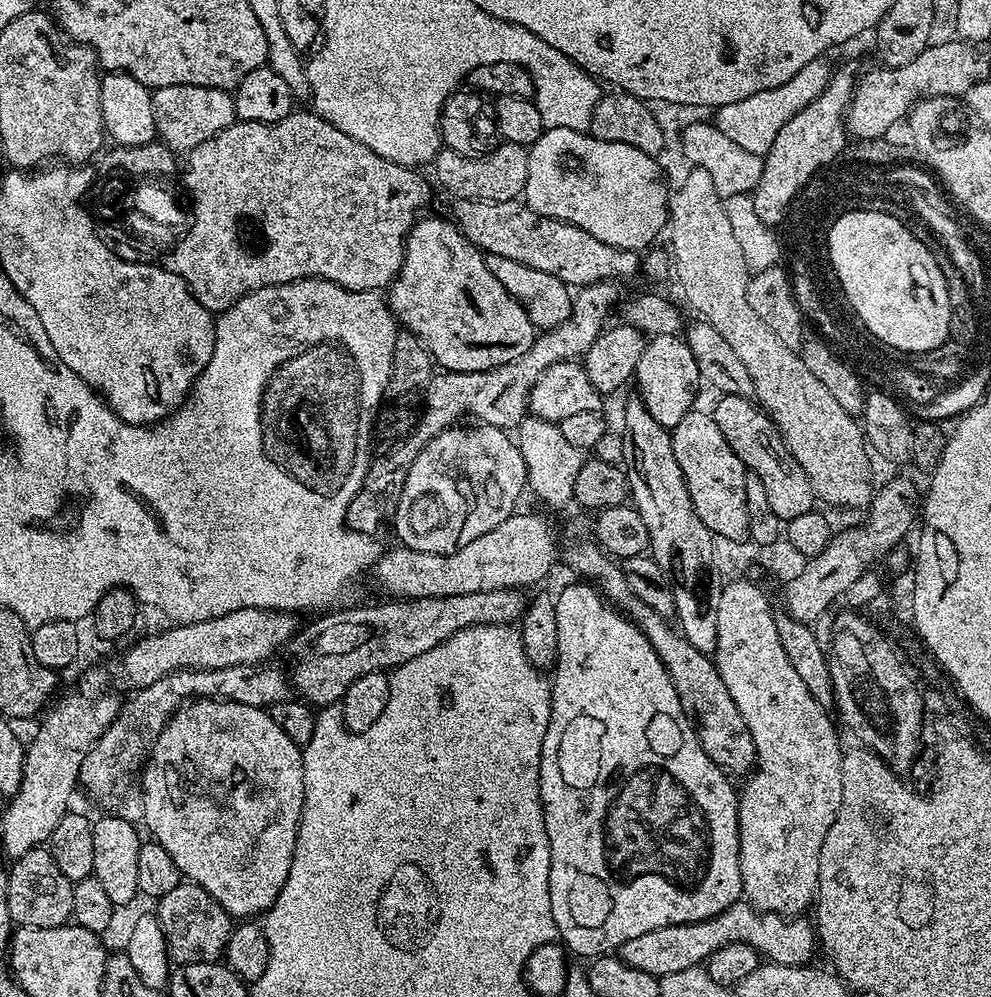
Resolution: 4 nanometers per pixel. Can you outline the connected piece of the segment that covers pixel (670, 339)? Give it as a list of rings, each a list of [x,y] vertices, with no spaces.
[[[653,336],[645,343],[644,353],[636,367],[634,385],[638,391],[638,398],[650,410],[654,420],[662,425],[663,428],[671,429],[686,418],[686,414],[693,411],[696,400],[696,387],[702,384],[702,377],[698,370],[698,362],[694,362],[694,354],[690,354],[690,346],[687,339],[680,336]]]

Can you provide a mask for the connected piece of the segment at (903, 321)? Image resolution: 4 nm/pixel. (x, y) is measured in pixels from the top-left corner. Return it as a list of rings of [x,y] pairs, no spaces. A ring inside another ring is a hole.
[[[884,211],[842,213],[828,243],[828,257],[838,274],[838,282],[842,282],[852,311],[872,334],[900,354],[934,350],[950,336],[952,304],[947,280],[939,266],[937,253],[932,253],[898,217]]]

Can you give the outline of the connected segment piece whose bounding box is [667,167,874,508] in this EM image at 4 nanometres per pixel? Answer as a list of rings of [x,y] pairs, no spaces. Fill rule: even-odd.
[[[698,167],[691,169],[692,173],[681,182],[677,188],[669,195],[668,198],[668,222],[667,227],[672,228],[672,248],[670,247],[670,256],[674,261],[674,276],[680,279],[680,288],[684,291],[686,299],[692,303],[692,308],[703,319],[710,322],[710,326],[714,326],[714,330],[718,330],[718,334],[722,334],[722,338],[726,338],[729,346],[734,346],[734,354],[738,354],[738,358],[742,358],[742,366],[746,366],[746,370],[752,379],[752,390],[755,399],[758,401],[759,407],[767,412],[768,417],[776,424],[776,429],[780,431],[780,437],[784,439],[784,445],[790,450],[790,454],[802,466],[802,470],[806,470],[806,478],[810,478],[810,486],[816,492],[817,497],[821,501],[833,500],[836,504],[849,504],[850,507],[856,508],[867,506],[872,502],[872,494],[874,491],[874,483],[872,484],[872,464],[868,461],[870,457],[869,449],[866,447],[864,439],[863,427],[858,423],[857,417],[846,414],[846,410],[842,410],[842,406],[838,406],[838,401],[826,391],[826,386],[822,386],[822,382],[818,382],[818,378],[814,378],[814,374],[810,374],[810,370],[806,366],[806,362],[802,362],[799,351],[784,345],[777,336],[774,330],[770,330],[770,326],[766,326],[766,322],[762,322],[762,318],[758,318],[758,314],[754,314],[754,309],[750,307],[750,302],[746,298],[746,286],[750,275],[749,268],[744,258],[742,258],[742,246],[738,246],[738,242],[734,238],[734,229],[730,227],[730,218],[726,218],[726,210],[724,202],[718,191],[714,188],[713,179],[706,170]]]

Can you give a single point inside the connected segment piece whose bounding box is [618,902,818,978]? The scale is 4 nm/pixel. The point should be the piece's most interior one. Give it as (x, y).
(782, 940)

